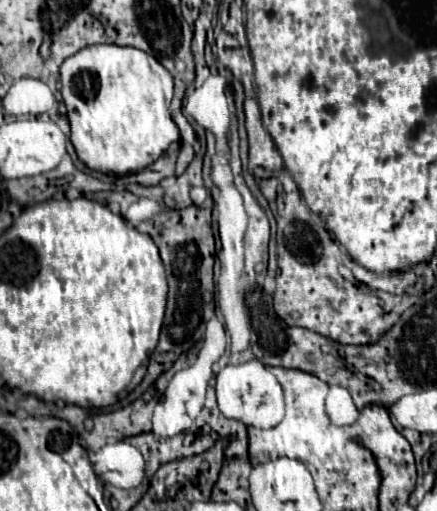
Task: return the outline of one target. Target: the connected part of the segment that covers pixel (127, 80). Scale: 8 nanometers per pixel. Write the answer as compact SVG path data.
M93 44L81 48L69 56L61 68L61 96L71 122L71 144L79 160L101 174L137 174L149 164L157 162L171 142L179 142L179 128L175 126L169 112L173 98L173 76L171 72L151 54L117 44Z

